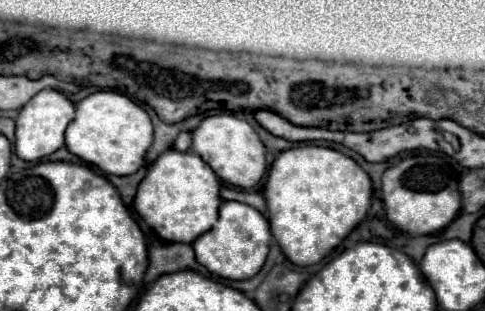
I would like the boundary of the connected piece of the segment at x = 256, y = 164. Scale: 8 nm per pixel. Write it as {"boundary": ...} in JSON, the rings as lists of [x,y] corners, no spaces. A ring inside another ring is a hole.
{"boundary":[[[229,113],[213,115],[201,121],[201,125],[193,131],[193,147],[197,155],[203,157],[203,161],[217,173],[217,177],[229,185],[251,189],[255,187],[261,177],[265,175],[267,163],[265,163],[265,145],[261,143],[255,129]]]}

